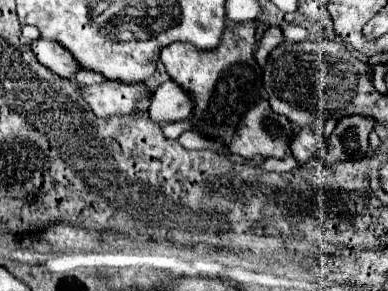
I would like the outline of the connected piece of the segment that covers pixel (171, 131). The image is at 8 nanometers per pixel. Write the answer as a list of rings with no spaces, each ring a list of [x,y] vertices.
[[[180,121],[165,125],[162,128],[164,136],[170,139],[177,139],[183,132],[193,129],[190,121]]]

